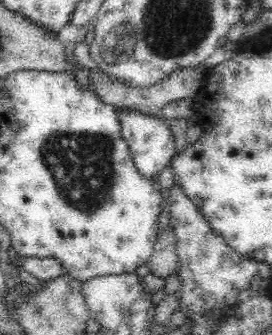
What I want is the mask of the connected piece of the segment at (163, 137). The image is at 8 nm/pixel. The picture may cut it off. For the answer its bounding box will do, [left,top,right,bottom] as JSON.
[118,110,177,182]

